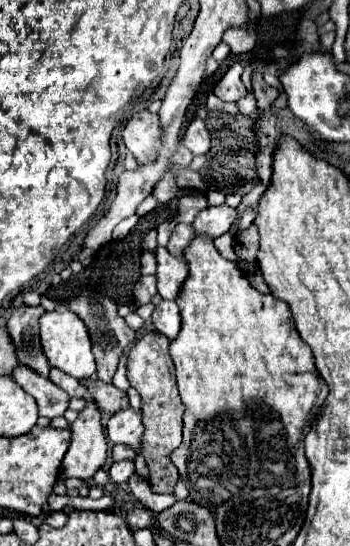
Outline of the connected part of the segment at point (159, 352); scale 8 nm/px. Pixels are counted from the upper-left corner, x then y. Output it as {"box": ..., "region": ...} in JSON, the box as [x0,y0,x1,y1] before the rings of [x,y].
{"box":[127,332,185,494],"region":[[[145,332],[137,338],[133,348],[127,356],[127,380],[141,396],[143,408],[143,456],[149,466],[149,484],[153,492],[159,494],[173,494],[173,488],[179,480],[177,468],[171,462],[171,452],[181,444],[181,426],[183,426],[183,412],[185,406],[181,402],[175,378],[175,366],[169,356],[169,338],[157,332]]]}

